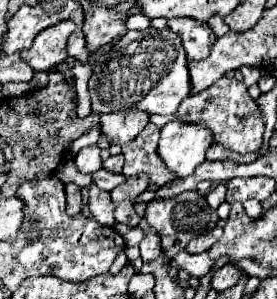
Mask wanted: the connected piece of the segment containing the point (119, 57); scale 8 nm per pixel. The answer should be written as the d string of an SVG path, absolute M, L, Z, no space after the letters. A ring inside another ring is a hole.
M144 29L144 31L126 31L108 53L102 53L88 81L92 95L94 113L116 113L142 109L146 113L174 115L180 101L190 93L190 75L188 59L178 35L170 29Z

